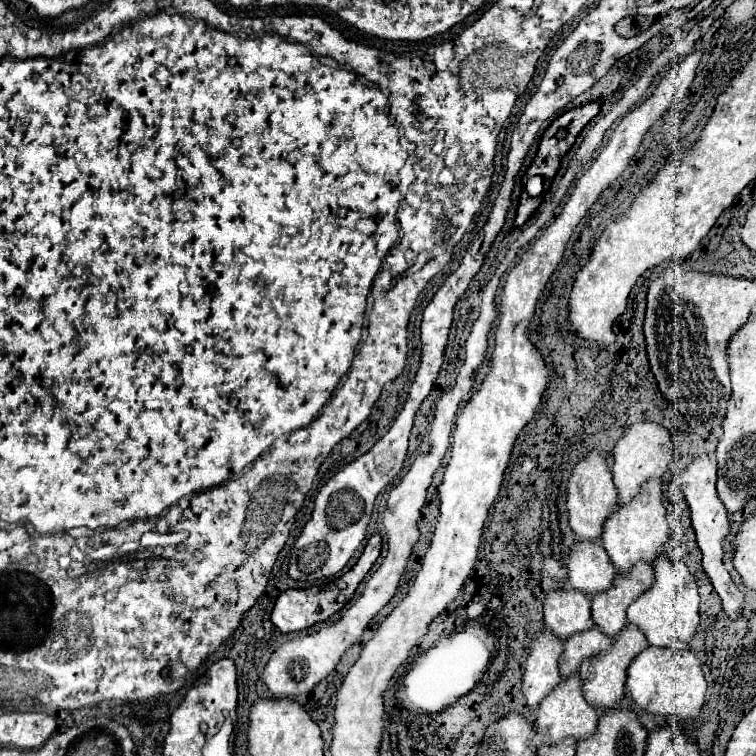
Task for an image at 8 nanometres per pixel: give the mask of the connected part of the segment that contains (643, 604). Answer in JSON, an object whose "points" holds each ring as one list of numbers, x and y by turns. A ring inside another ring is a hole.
{"points":[[665,556,657,558,653,568,655,568,655,584,627,608,627,620,631,624,637,624,637,628,647,636,651,646,667,648,675,642,689,644,695,638,701,622,699,618,701,600,697,594,697,582,683,562,681,570,675,570,675,562,671,562]]}

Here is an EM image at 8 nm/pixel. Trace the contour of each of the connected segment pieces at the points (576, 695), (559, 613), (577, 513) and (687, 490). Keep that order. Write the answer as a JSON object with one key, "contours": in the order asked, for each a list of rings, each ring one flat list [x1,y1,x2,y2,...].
{"contours":[[[577,674,561,680,561,684,541,702,541,708,535,720,535,730,539,732,543,744,557,744,565,738,573,738,575,742,581,742,583,738,587,740,597,732,597,722,599,722,599,714,595,708,591,708,585,702,581,692,581,678]],[[557,590,547,594,543,606,543,622,559,640,567,640,577,632,595,628,591,618,591,600,579,590]],[[591,452,585,456,575,468,567,484,567,508,569,508,569,522,573,532,579,540,601,540,605,520,619,508,617,502,617,488,613,484,613,474,605,456,599,452]],[[701,454,699,458,695,458,687,470,679,472,675,478,673,478,673,486,681,488,689,508,691,508,691,520,693,520,693,528,695,528,695,534,697,534,697,544,703,552,703,570,707,572,715,592,721,596,721,602,723,602,723,610,725,614,731,618,731,620,737,620,741,616,741,610,743,610,743,604,745,604,745,598,741,594,741,590,735,586,731,574,727,572,725,568,725,562,723,562,723,556,725,556,725,550,723,550,723,540,729,536,731,532,731,524,727,520,727,510,725,506,721,504,719,496,717,496,717,490,715,490,715,482,717,482,717,460,713,456,707,456,707,454]]]}

